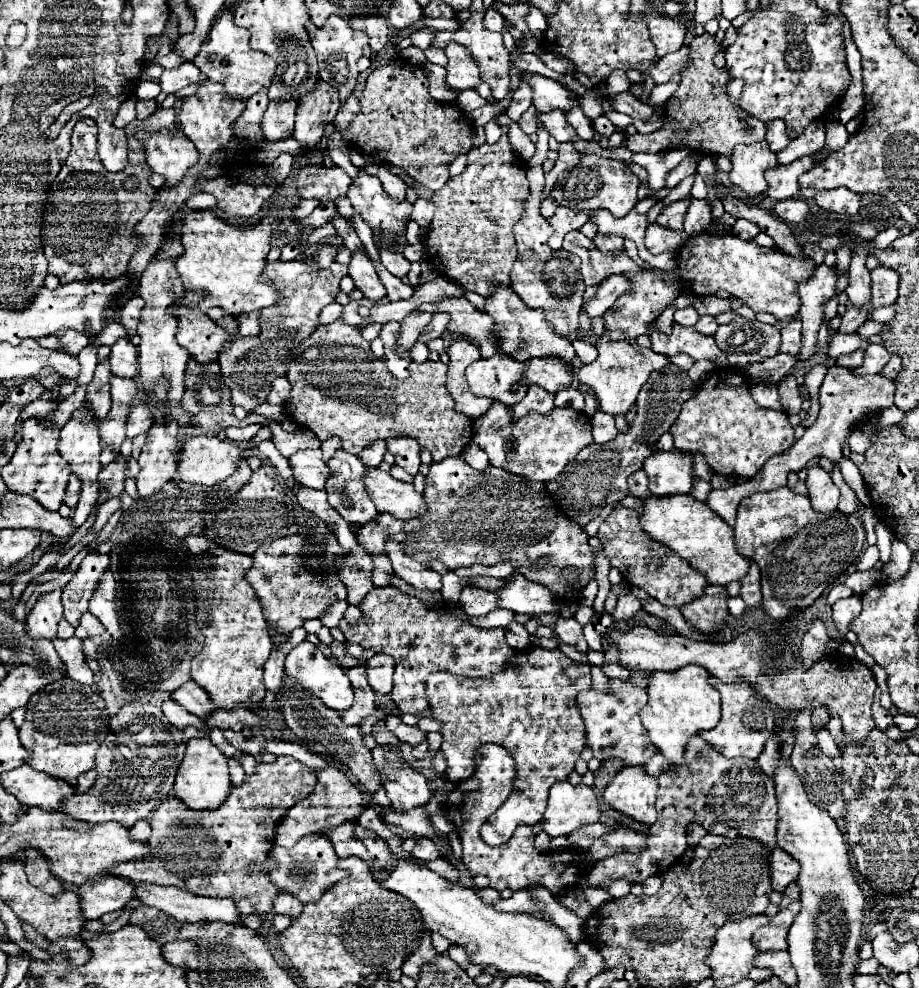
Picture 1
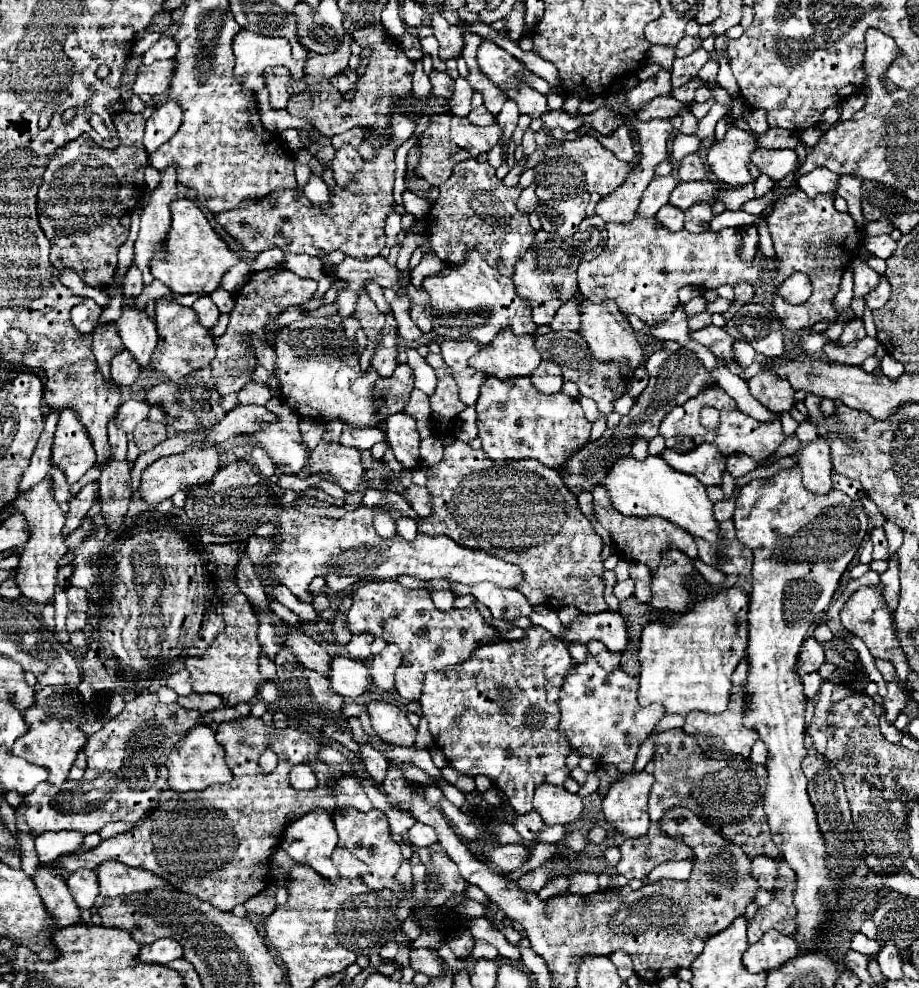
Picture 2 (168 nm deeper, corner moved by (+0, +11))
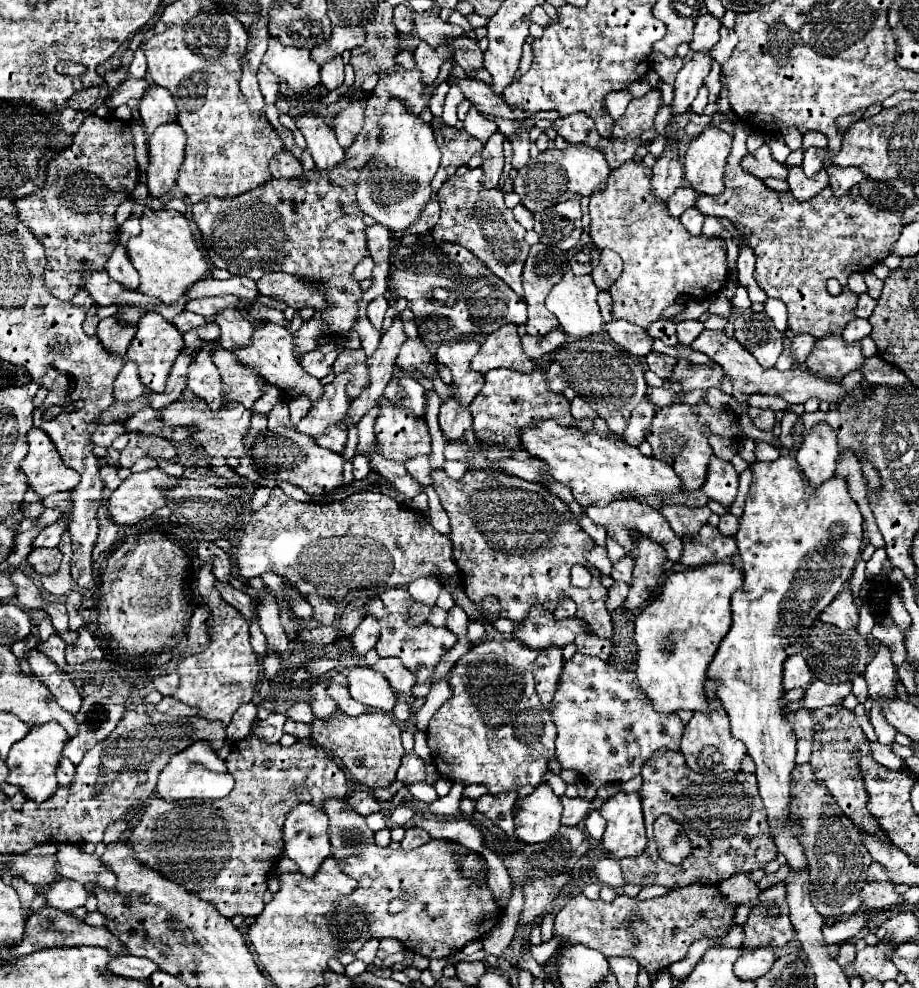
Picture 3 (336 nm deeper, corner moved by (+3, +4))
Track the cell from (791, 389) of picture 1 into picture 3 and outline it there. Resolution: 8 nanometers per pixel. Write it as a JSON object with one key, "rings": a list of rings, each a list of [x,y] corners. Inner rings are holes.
{"rings":[[[751,408],[749,416],[751,416],[753,424],[761,430],[773,430],[773,426],[775,426],[775,410],[771,410],[771,408]]]}

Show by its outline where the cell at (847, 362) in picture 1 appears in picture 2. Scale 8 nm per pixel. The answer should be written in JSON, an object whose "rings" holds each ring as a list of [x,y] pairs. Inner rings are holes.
{"rings":[[[852,319],[850,323],[846,323],[842,335],[840,335],[840,345],[850,345],[852,341],[858,341],[866,337],[866,329],[864,329],[864,321],[862,319]]]}

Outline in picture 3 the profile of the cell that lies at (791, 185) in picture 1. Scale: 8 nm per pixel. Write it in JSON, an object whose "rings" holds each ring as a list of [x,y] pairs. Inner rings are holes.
{"rings":[[[763,144],[759,150],[749,152],[749,156],[743,158],[743,168],[753,174],[755,178],[779,178],[779,180],[787,180],[787,166],[777,162],[771,156],[771,150],[767,144]]]}

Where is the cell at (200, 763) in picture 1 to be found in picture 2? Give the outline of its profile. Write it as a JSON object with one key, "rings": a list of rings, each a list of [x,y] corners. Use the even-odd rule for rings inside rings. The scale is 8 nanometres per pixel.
{"rings":[[[200,725],[192,729],[178,745],[176,751],[168,757],[168,785],[172,791],[204,791],[214,783],[230,783],[232,771],[224,761],[224,747],[218,747],[214,731],[208,725]]]}

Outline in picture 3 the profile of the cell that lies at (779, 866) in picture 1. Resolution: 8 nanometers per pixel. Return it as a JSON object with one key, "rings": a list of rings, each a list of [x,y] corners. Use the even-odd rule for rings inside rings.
{"rings":[[[739,872],[727,880],[723,880],[719,884],[719,890],[727,896],[727,902],[741,906],[741,904],[749,904],[749,906],[757,906],[759,904],[759,886],[757,882],[753,882],[749,878],[749,874]]]}

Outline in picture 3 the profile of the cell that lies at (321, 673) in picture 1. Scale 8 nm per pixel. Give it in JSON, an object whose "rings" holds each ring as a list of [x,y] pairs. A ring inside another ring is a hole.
{"rings":[[[357,666],[349,670],[347,688],[351,698],[355,698],[357,702],[379,708],[383,712],[391,712],[397,702],[397,694],[391,692],[391,686],[387,684],[385,676],[369,666]]]}

